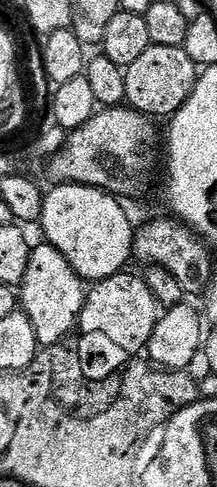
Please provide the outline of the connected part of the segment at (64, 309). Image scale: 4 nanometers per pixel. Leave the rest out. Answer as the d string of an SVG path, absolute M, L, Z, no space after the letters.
M46 241L37 242L26 265L26 277L18 291L18 299L25 315L29 315L36 327L41 348L64 343L67 335L77 330L80 314L86 298L86 283L75 269Z

